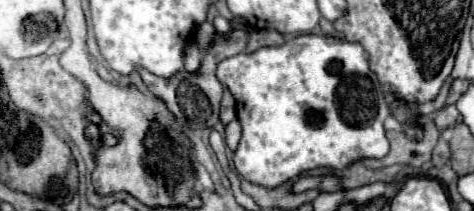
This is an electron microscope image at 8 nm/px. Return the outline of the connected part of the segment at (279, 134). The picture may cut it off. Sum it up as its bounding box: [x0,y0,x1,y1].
[217,35,389,189]

